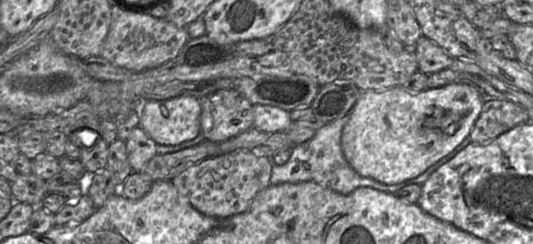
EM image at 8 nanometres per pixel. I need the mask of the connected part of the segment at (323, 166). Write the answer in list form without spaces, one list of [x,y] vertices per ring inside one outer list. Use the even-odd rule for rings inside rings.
[[[348,115],[338,118],[317,129],[315,135],[309,141],[300,145],[295,145],[292,148],[291,155],[285,164],[272,165],[270,185],[278,186],[282,184],[313,182],[341,194],[349,194],[358,188],[371,188],[394,195],[406,185],[416,184],[422,186],[422,184],[426,182],[430,175],[433,174],[439,167],[451,160],[465,147],[472,144],[472,141],[469,138],[466,138],[451,153],[429,167],[421,175],[400,183],[385,184],[358,174],[345,159],[341,149],[341,138],[343,129],[347,122]]]

